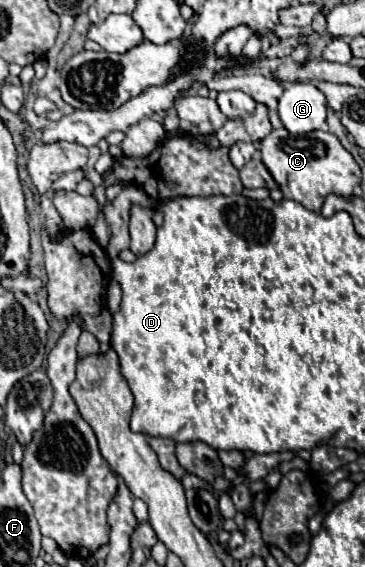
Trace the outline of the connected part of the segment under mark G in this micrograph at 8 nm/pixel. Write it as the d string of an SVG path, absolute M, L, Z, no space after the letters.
M291 83L279 97L277 113L289 133L305 135L323 127L327 101L313 83Z

